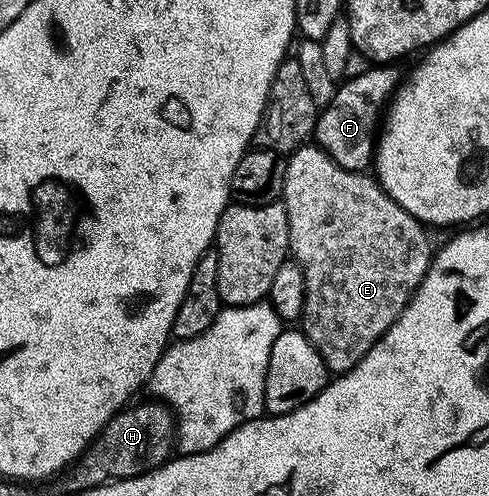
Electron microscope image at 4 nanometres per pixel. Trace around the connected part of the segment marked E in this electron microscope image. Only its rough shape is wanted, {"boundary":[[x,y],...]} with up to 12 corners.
{"boundary":[[314,142],[286,157],[301,331],[342,374],[406,310],[428,229]]}

